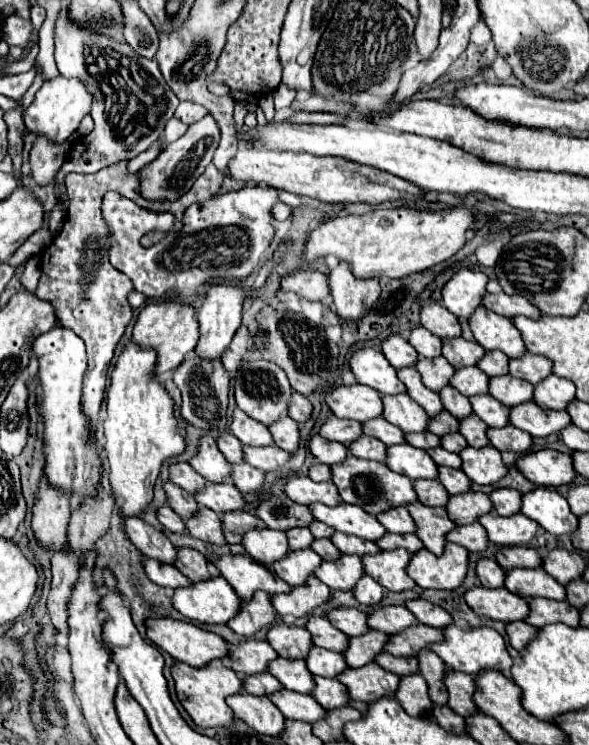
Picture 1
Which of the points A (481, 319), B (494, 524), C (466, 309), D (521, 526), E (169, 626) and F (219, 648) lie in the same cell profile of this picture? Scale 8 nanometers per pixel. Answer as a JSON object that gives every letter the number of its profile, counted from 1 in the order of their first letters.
{"A":1,"B":2,"C":3,"D":2,"E":4,"F":4}

